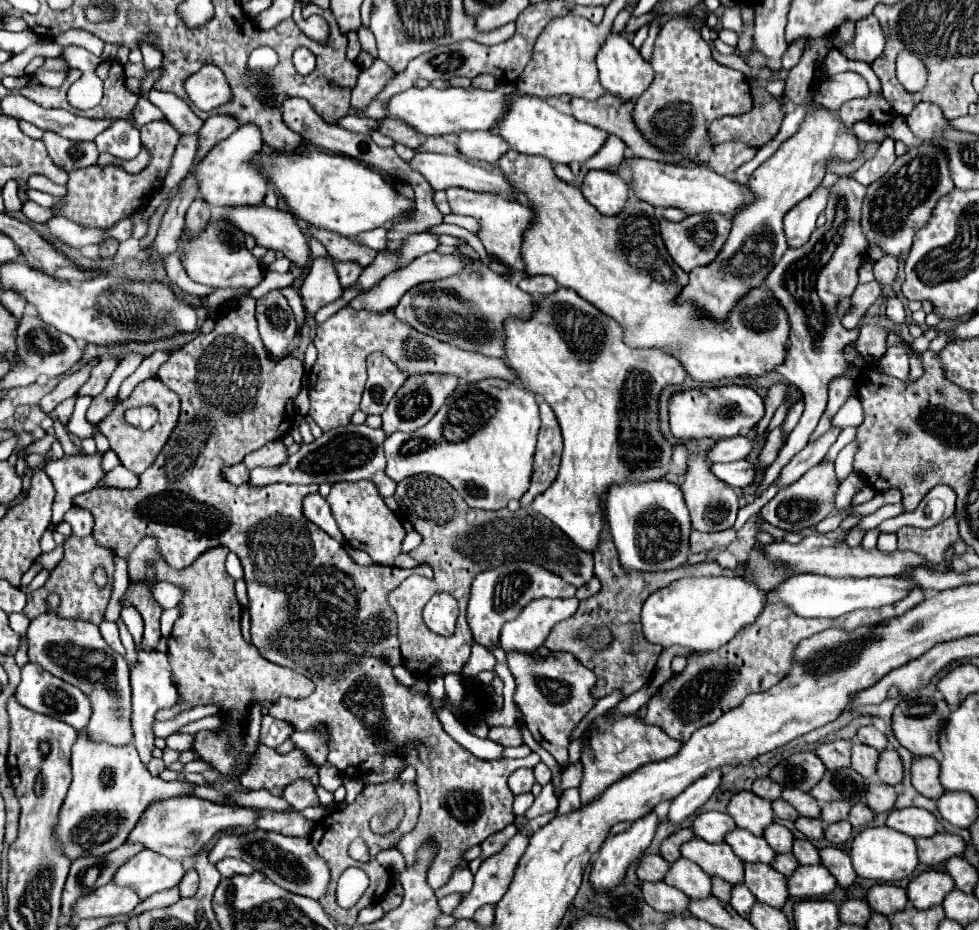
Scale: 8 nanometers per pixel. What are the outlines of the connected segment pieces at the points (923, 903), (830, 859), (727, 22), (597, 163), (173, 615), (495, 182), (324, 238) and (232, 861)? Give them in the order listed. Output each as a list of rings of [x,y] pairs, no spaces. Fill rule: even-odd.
[[[926,870],[918,876],[914,876],[906,888],[908,900],[914,908],[926,910],[930,906],[942,904],[944,896],[954,890],[954,882],[946,872],[938,870]]]
[[[826,846],[826,848],[820,848],[818,854],[820,854],[820,864],[828,868],[828,872],[836,878],[836,882],[840,886],[848,888],[856,880],[856,872],[852,868],[850,856],[844,850],[834,848],[834,846]]]
[[[728,6],[728,8],[724,8],[724,14],[722,14],[720,22],[722,22],[724,28],[732,28],[732,30],[736,30],[740,34],[740,30],[742,30],[740,6]]]
[[[608,136],[608,140],[604,142],[602,150],[600,150],[596,156],[592,156],[592,158],[580,168],[576,185],[580,187],[584,177],[590,170],[602,170],[602,168],[606,168],[606,166],[618,166],[618,164],[624,160],[626,154],[628,154],[628,152],[626,152],[626,144],[624,144],[618,136]]]
[[[176,606],[176,608],[170,608],[170,610],[164,610],[164,614],[162,614],[162,636],[164,638],[168,638],[170,636],[170,632],[172,632],[172,626],[174,626],[174,622],[180,618],[180,608]]]
[[[416,152],[414,160],[410,162],[414,170],[418,170],[434,190],[448,190],[448,188],[468,188],[472,192],[492,192],[492,194],[508,194],[508,200],[514,200],[514,188],[504,178],[494,174],[492,170],[486,170],[462,156],[448,156],[448,154],[430,154],[430,152]]]
[[[310,228],[310,234],[314,234],[328,250],[328,254],[338,260],[338,262],[356,262],[358,266],[366,268],[374,262],[376,252],[370,248],[364,248],[344,236],[336,236],[334,232],[328,230],[318,230],[318,228]]]
[[[224,858],[216,864],[218,872],[224,876],[224,878],[230,878],[230,876],[236,876],[236,874],[252,874],[254,868],[238,858]]]

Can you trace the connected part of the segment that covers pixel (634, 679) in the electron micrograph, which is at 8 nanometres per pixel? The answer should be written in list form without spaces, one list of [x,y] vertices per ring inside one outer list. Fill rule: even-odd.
[[[604,540],[598,546],[598,550],[594,552],[594,574],[602,582],[602,592],[598,592],[596,596],[592,596],[588,600],[582,600],[578,610],[568,620],[562,620],[560,624],[556,624],[556,628],[552,628],[544,646],[548,650],[564,650],[564,652],[576,654],[576,658],[596,674],[596,688],[592,690],[592,696],[596,696],[596,700],[600,700],[600,698],[608,696],[610,692],[614,692],[616,688],[620,688],[624,692],[624,696],[630,696],[632,692],[640,690],[650,680],[650,672],[654,672],[654,666],[656,666],[656,660],[658,660],[662,648],[656,648],[656,644],[648,644],[648,640],[644,640],[644,632],[640,632],[640,608],[652,592],[666,588],[674,580],[690,578],[690,576],[736,576],[736,574],[744,576],[746,564],[738,564],[734,570],[730,570],[730,568],[722,568],[718,562],[702,562],[702,564],[694,564],[694,566],[684,564],[684,566],[680,566],[676,570],[668,570],[668,572],[626,574],[618,562],[618,552],[616,552],[612,540]],[[582,626],[608,626],[612,630],[614,642],[606,650],[594,652],[586,644],[582,644],[574,638],[576,630]]]

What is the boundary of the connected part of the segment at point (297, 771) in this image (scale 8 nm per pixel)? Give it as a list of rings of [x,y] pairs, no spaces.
[[[260,748],[256,764],[240,780],[246,790],[268,790],[274,796],[282,796],[284,788],[294,780],[310,780],[318,784],[318,768],[300,752],[292,750],[290,754],[278,754],[270,748]]]

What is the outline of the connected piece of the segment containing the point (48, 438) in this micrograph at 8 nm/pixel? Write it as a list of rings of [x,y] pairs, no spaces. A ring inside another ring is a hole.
[[[46,435],[42,440],[33,442],[30,444],[27,449],[22,450],[18,453],[18,459],[23,457],[26,452],[28,453],[36,453],[36,454],[44,454],[46,453],[54,442],[58,441],[56,435]]]

